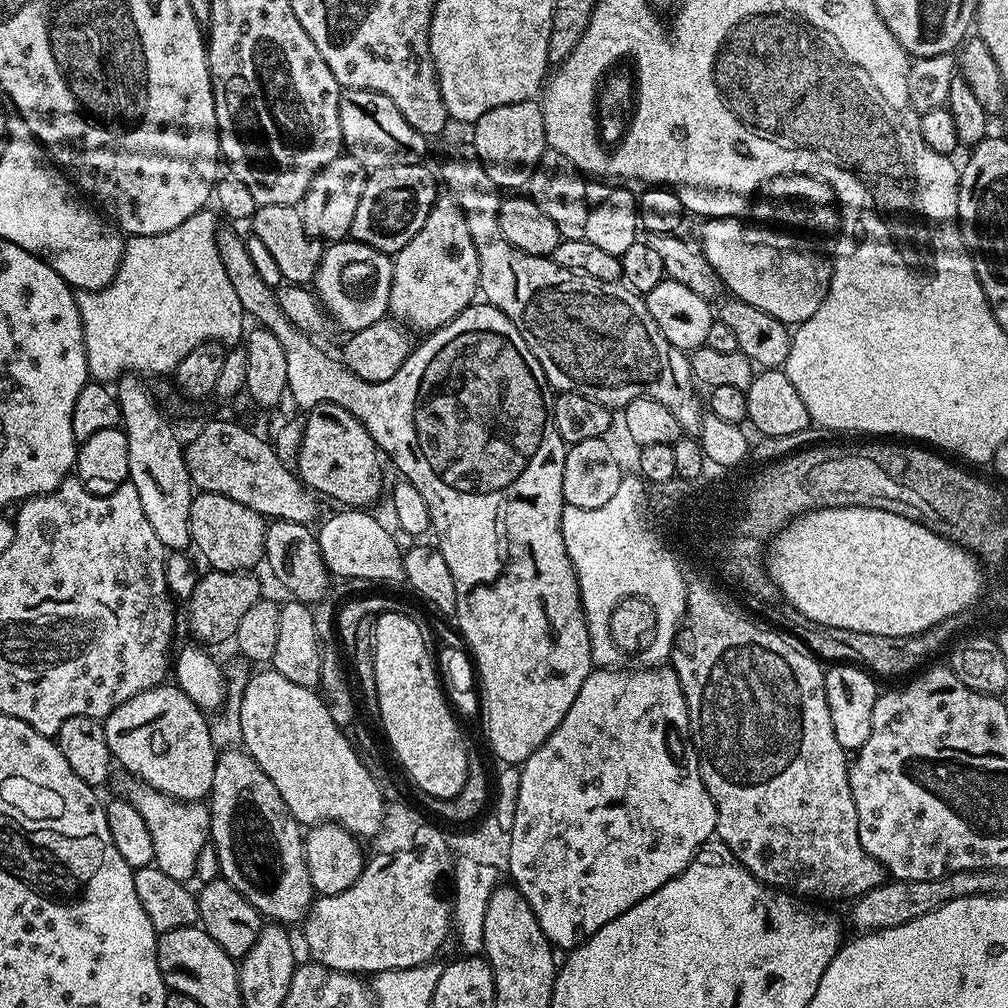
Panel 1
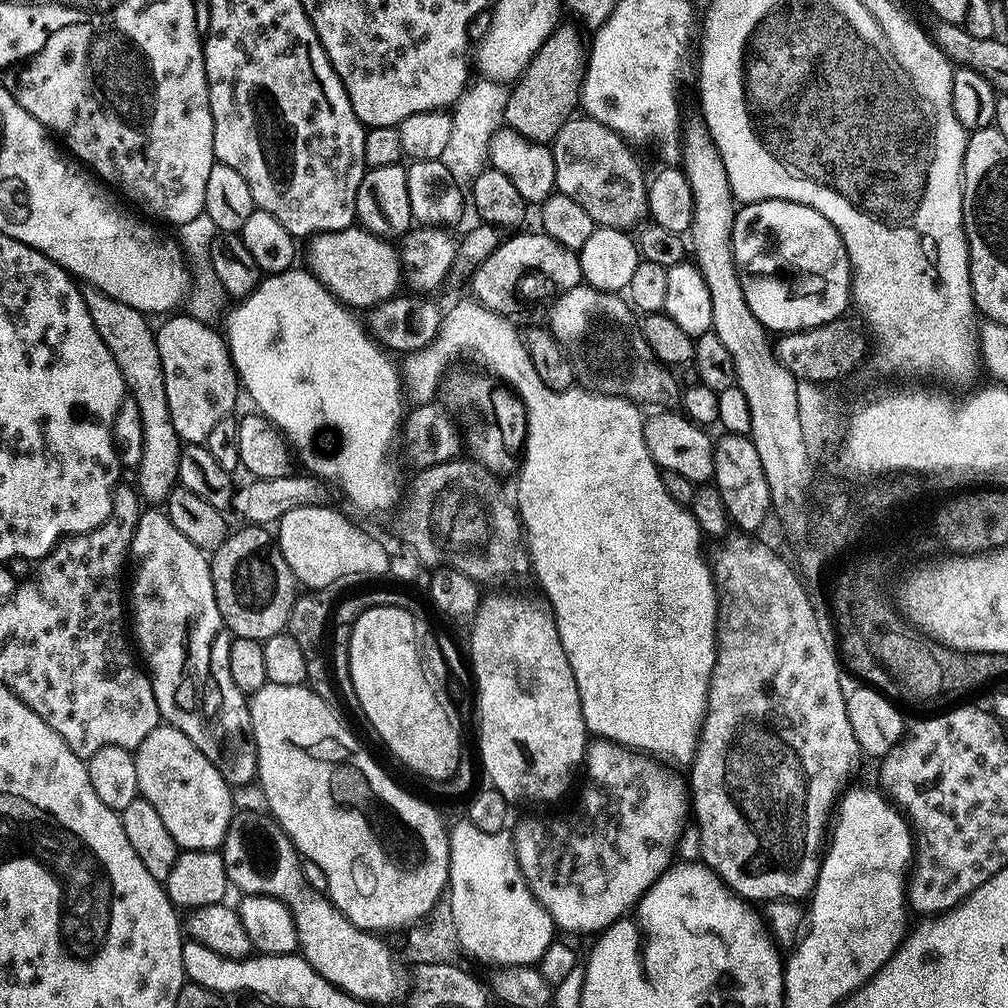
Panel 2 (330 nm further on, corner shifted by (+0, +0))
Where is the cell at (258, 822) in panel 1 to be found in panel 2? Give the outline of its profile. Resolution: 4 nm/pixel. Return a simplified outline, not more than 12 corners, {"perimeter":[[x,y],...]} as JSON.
{"perimeter":[[233,815],[222,845],[231,887],[274,896],[299,951],[341,992],[388,1004],[395,954],[304,881],[275,820]]}

